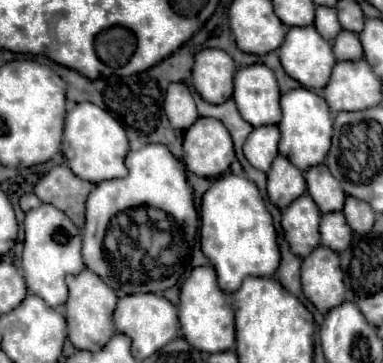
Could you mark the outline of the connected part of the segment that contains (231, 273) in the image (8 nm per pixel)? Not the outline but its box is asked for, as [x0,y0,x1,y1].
[200,173,280,293]

